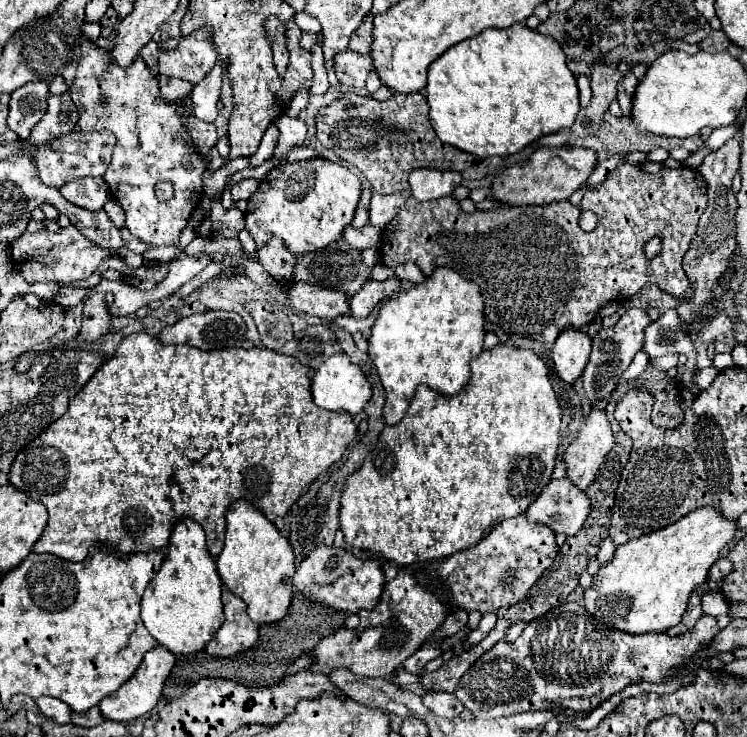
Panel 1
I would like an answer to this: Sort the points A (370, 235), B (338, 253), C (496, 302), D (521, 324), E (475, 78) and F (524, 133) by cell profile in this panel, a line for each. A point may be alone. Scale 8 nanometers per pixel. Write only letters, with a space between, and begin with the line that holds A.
A
B
C D
E F

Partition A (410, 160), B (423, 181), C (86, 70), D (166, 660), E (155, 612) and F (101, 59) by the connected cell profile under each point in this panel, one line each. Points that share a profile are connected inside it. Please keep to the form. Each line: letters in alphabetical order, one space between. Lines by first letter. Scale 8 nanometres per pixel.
A
B
C F
D
E

